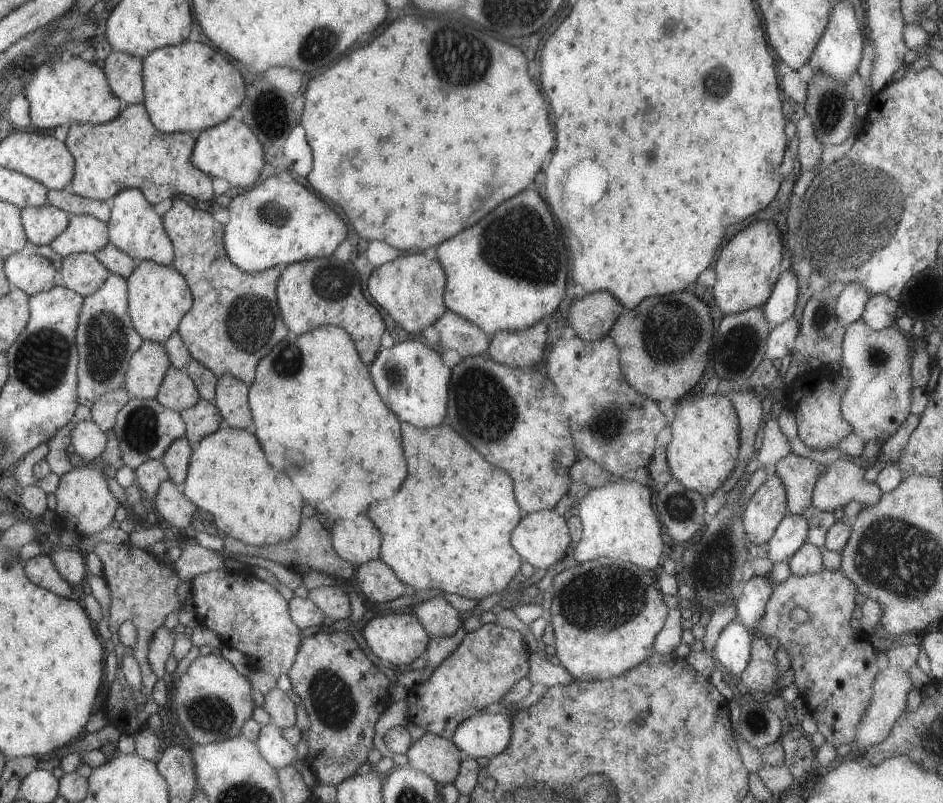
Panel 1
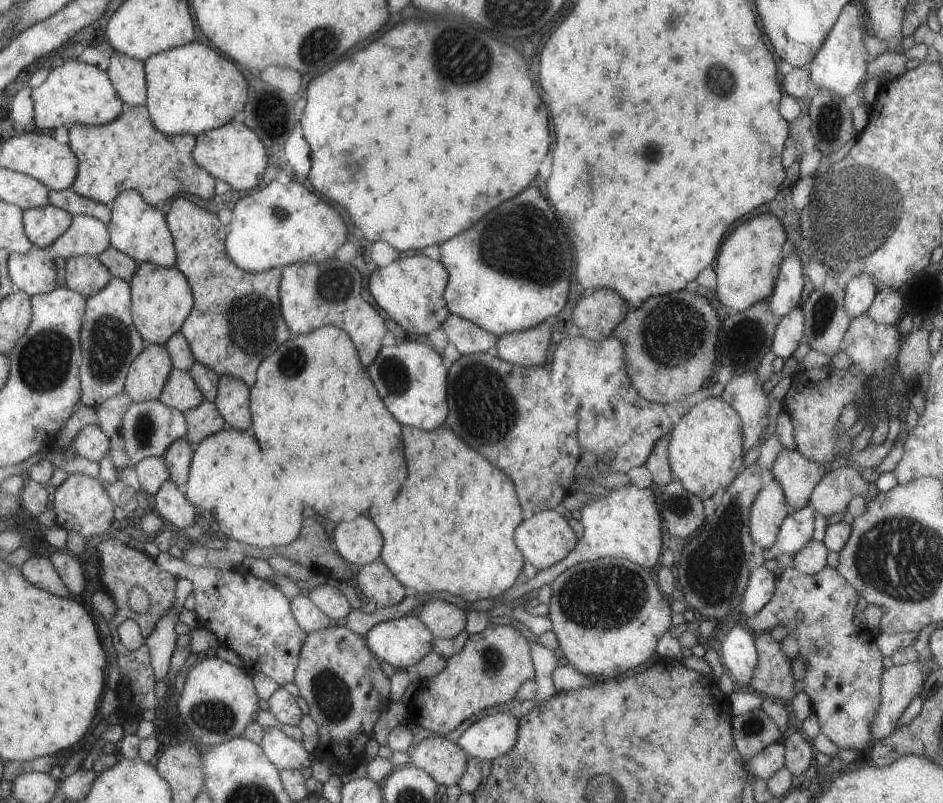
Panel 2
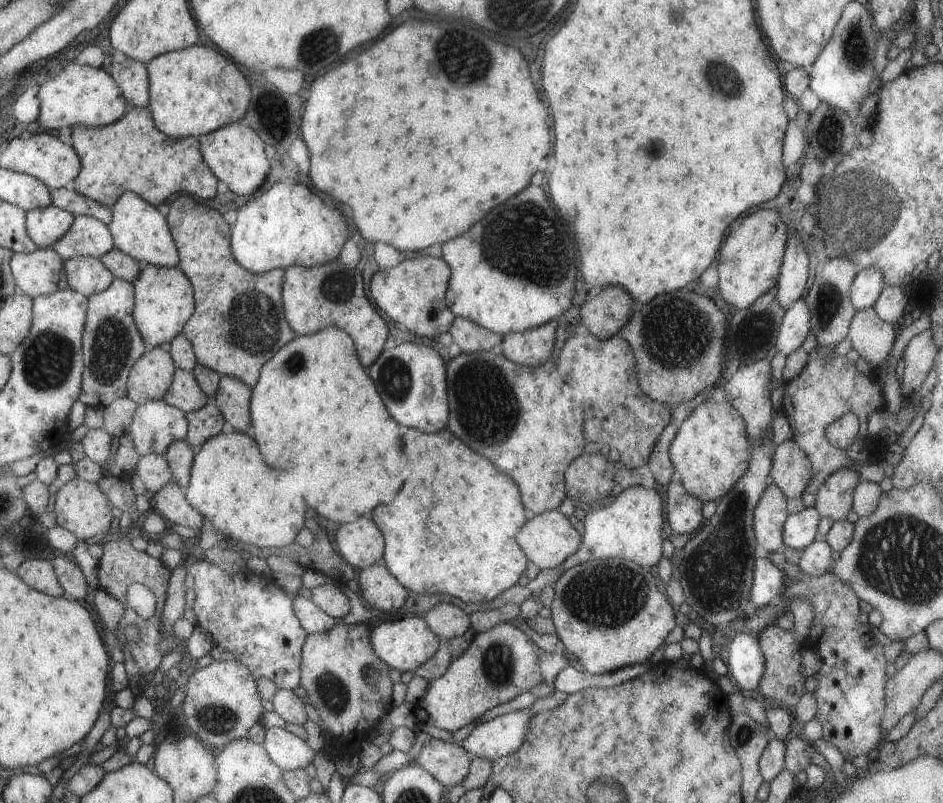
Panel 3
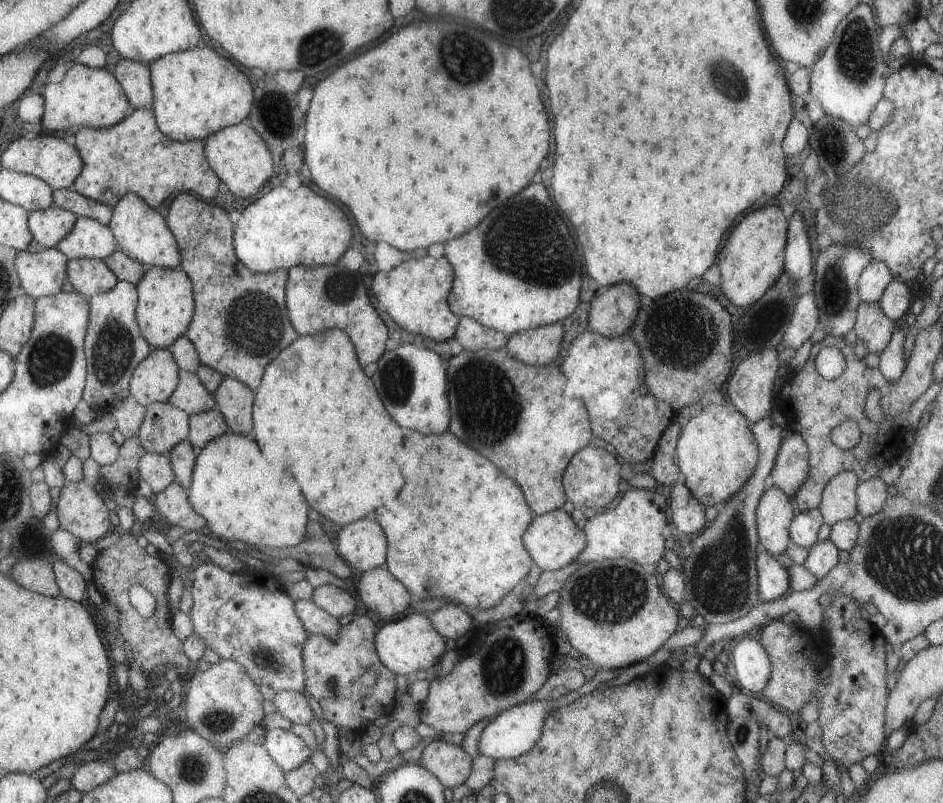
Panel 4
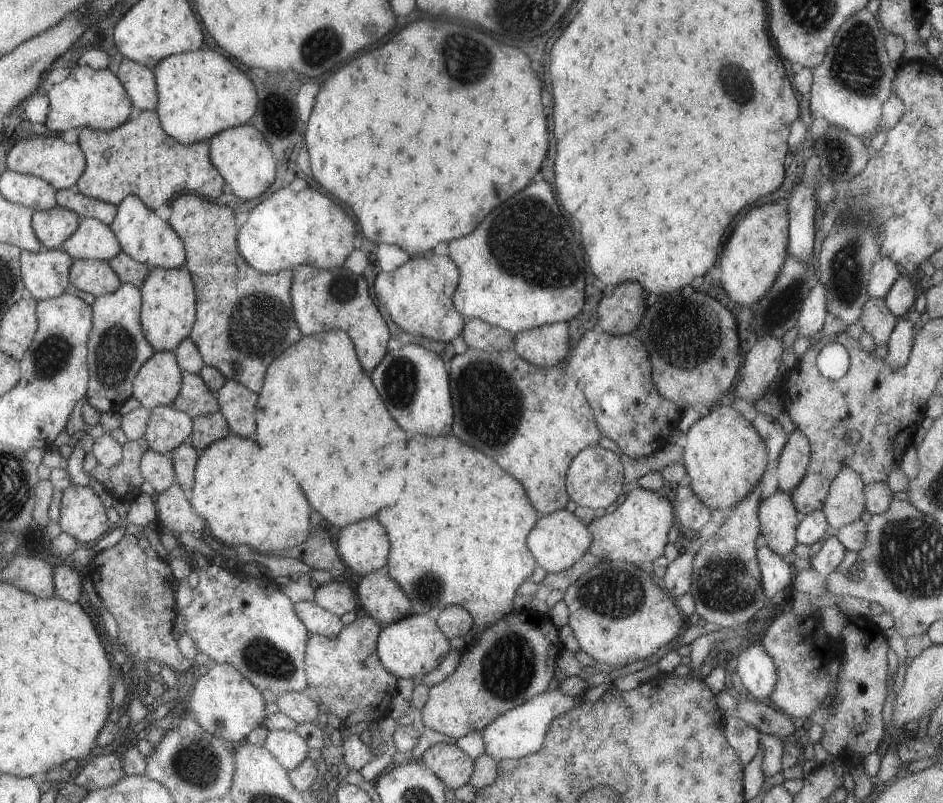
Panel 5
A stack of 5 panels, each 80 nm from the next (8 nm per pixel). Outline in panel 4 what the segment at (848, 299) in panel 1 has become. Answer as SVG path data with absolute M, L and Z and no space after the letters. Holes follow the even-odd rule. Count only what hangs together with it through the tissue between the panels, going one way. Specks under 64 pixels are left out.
M871 261L857 278L857 296L859 302L869 304L878 303L883 295L885 286L893 279L887 265L881 261Z

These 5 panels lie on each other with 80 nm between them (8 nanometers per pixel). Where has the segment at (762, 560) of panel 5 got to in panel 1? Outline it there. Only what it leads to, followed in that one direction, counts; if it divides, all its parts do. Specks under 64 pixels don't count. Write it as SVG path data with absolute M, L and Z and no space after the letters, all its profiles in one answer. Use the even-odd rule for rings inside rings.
M753 575L742 588L741 595L735 600L736 621L749 630L755 628L761 618L768 598L772 593L773 584L767 575Z

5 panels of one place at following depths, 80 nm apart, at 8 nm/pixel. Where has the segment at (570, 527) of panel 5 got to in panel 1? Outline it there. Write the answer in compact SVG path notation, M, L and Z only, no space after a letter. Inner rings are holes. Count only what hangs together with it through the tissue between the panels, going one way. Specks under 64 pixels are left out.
M554 509L540 510L526 514L510 532L510 543L523 561L536 569L546 569L557 560L567 556L572 544L566 521Z

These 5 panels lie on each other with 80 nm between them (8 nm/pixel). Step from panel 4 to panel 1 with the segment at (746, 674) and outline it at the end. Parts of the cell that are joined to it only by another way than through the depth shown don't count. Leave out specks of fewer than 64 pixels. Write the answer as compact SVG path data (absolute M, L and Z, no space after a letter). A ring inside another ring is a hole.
M739 622L727 623L719 633L713 647L713 660L720 662L730 675L739 676L748 665L752 636Z

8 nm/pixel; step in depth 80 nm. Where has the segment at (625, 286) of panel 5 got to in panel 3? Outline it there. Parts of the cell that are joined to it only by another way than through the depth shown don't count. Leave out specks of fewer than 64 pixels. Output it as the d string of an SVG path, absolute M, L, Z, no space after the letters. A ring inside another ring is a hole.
M607 286L594 298L584 300L580 308L577 323L583 324L593 338L606 340L618 335L636 304L622 286Z

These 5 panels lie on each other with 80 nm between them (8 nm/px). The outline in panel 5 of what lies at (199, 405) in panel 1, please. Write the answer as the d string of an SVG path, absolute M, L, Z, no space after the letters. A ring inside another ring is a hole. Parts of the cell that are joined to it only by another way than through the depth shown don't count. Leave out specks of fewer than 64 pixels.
M217 411L192 418L192 433L190 445L199 452L207 448L212 442L218 441L231 434L225 417Z

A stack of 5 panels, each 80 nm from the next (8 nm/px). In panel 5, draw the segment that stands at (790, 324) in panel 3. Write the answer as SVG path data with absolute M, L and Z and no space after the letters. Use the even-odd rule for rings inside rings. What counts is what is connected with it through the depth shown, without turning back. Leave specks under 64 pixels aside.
M821 281L807 293L796 320L796 328L801 336L811 336L823 326L823 318L828 312L826 307L826 288Z

